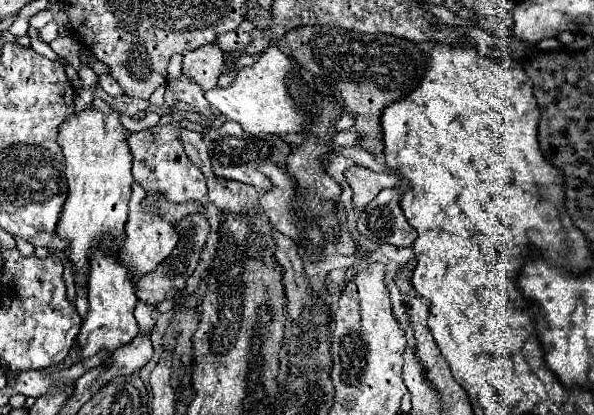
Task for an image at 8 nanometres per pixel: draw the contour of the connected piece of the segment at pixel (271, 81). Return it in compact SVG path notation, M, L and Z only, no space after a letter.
M268 48L260 60L248 68L242 68L236 74L236 80L228 88L216 86L214 90L208 90L204 96L210 102L210 106L226 116L226 120L234 120L242 126L248 134L258 132L272 132L272 134L304 134L308 130L310 120L318 112L316 108L310 108L306 102L296 102L288 88L288 76L298 68L294 60L280 52L278 48Z

